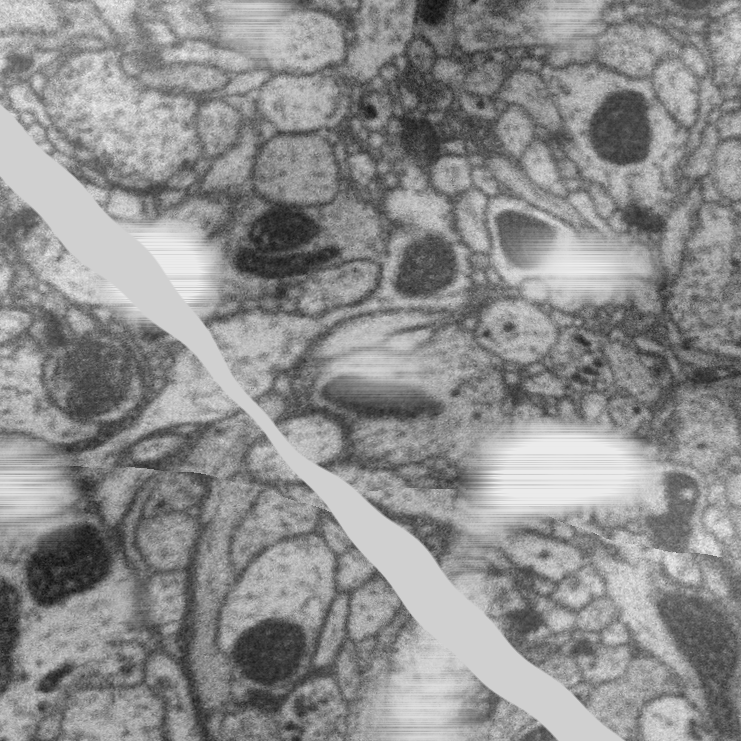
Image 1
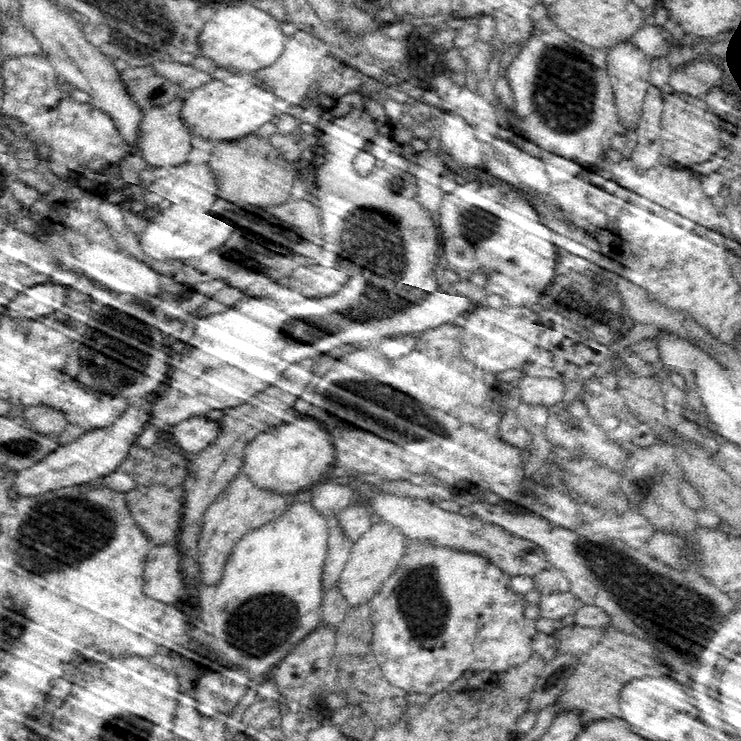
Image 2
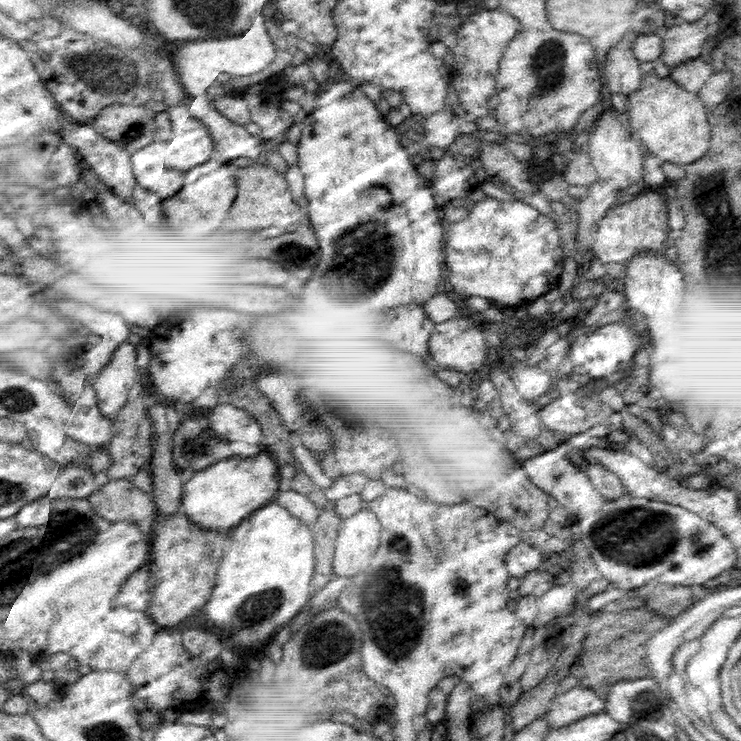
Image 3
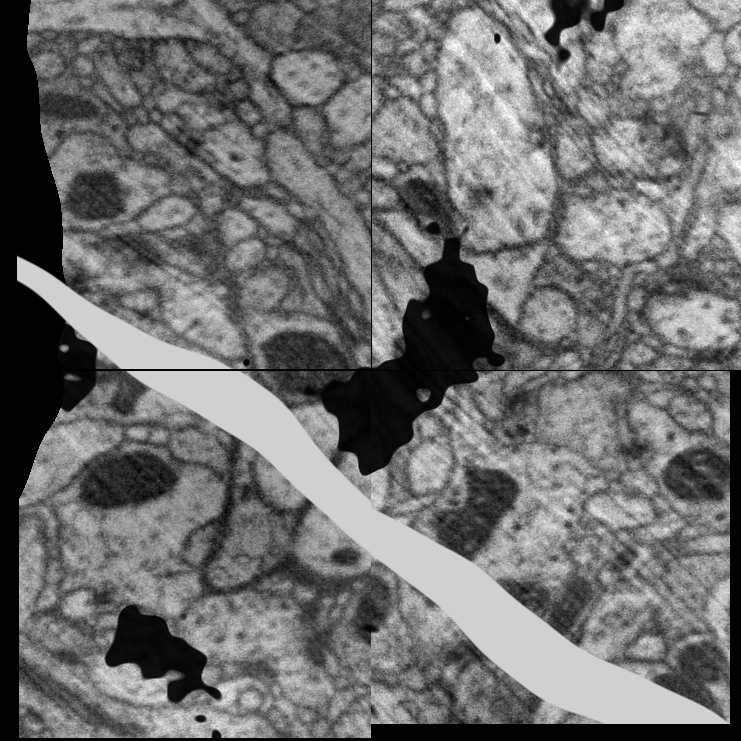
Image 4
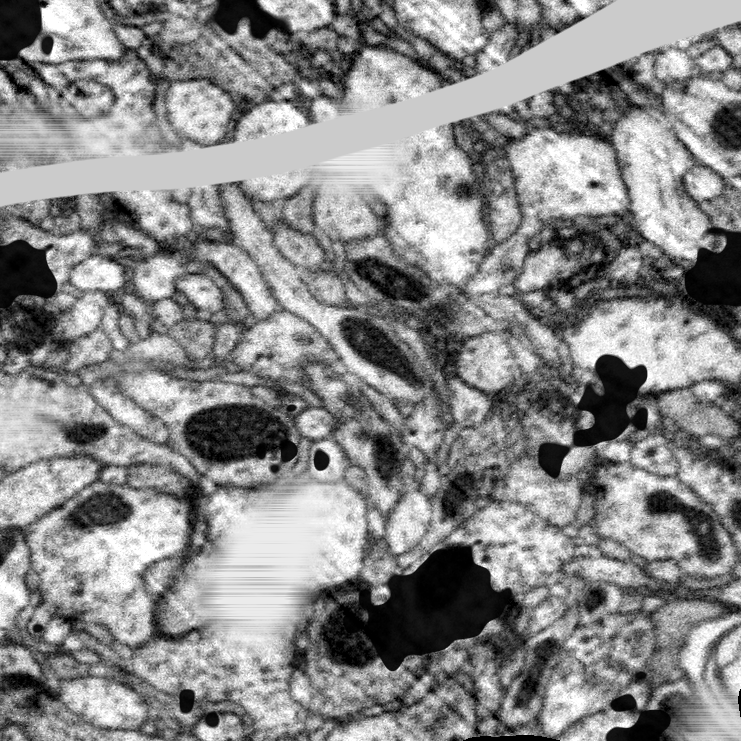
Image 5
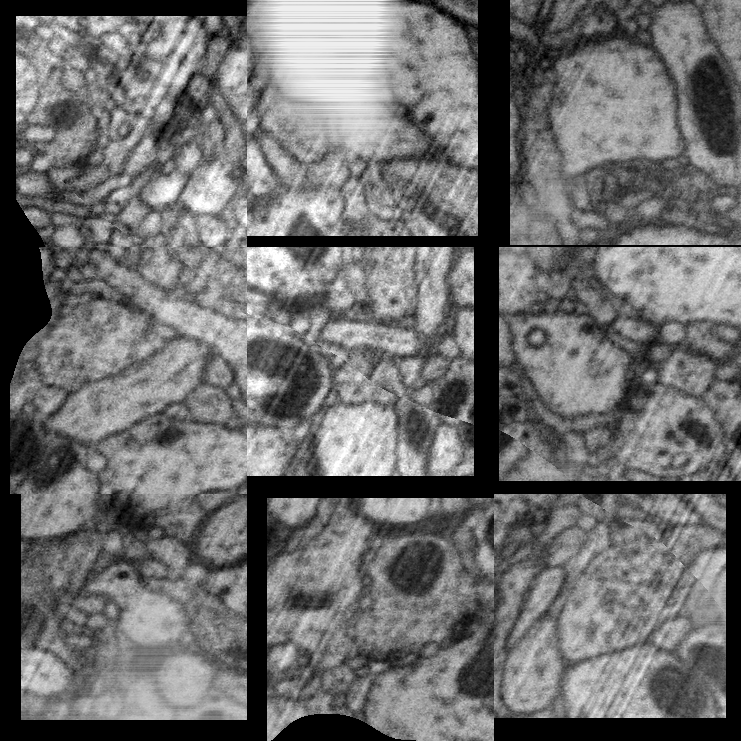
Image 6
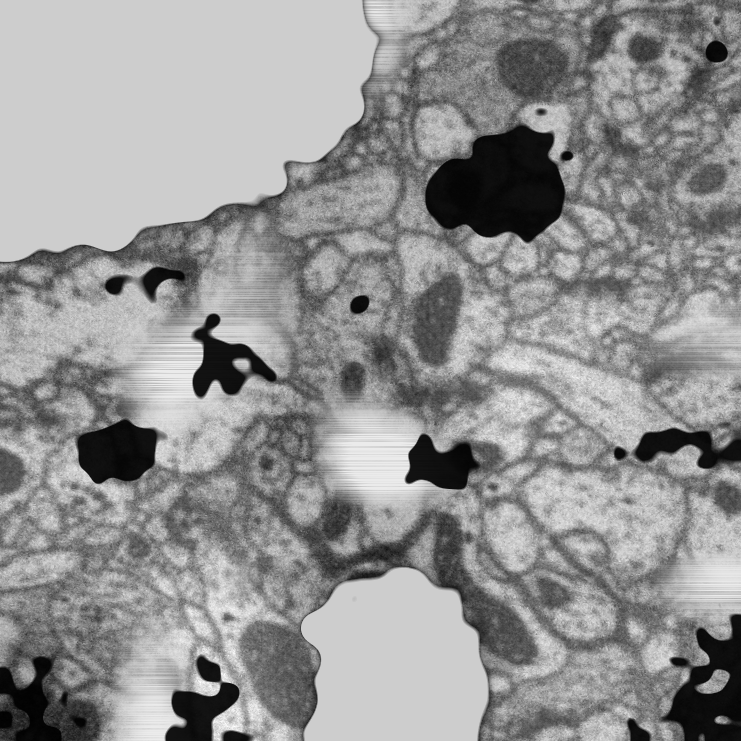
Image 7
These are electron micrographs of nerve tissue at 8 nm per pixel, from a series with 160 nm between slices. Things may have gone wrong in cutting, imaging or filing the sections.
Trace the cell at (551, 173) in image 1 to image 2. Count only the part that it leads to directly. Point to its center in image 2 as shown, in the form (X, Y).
(484, 120)

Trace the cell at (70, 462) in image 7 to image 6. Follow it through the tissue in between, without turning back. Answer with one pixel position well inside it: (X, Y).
(656, 424)

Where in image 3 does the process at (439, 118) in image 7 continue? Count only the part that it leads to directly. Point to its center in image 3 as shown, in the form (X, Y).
(208, 191)

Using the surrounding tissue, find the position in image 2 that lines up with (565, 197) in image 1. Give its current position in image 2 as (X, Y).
(512, 178)

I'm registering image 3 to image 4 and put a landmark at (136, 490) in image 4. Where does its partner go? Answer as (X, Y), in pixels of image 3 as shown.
(66, 541)

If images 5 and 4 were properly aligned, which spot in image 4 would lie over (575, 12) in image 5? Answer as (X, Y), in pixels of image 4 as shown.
(661, 25)

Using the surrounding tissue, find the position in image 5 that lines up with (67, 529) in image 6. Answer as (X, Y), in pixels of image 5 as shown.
(10, 615)

